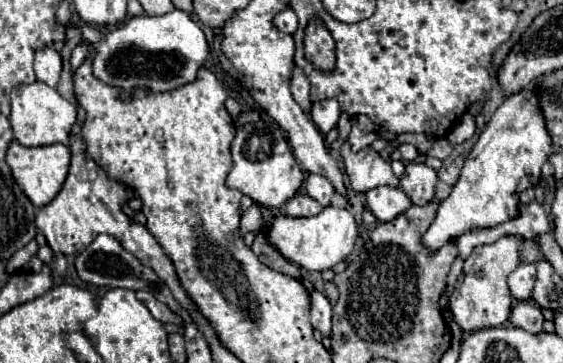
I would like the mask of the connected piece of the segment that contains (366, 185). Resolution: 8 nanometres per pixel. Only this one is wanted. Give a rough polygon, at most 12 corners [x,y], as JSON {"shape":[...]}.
{"shape":[[341,147],[355,191],[399,187],[391,165],[371,147]]}

